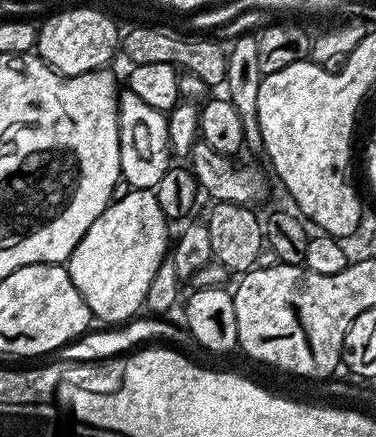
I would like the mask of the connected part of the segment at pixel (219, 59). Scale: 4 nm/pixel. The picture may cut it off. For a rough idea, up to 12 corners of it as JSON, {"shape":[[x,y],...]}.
{"shape":[[148,23],[125,30],[122,55],[170,65],[209,89],[226,77],[228,51]]}

